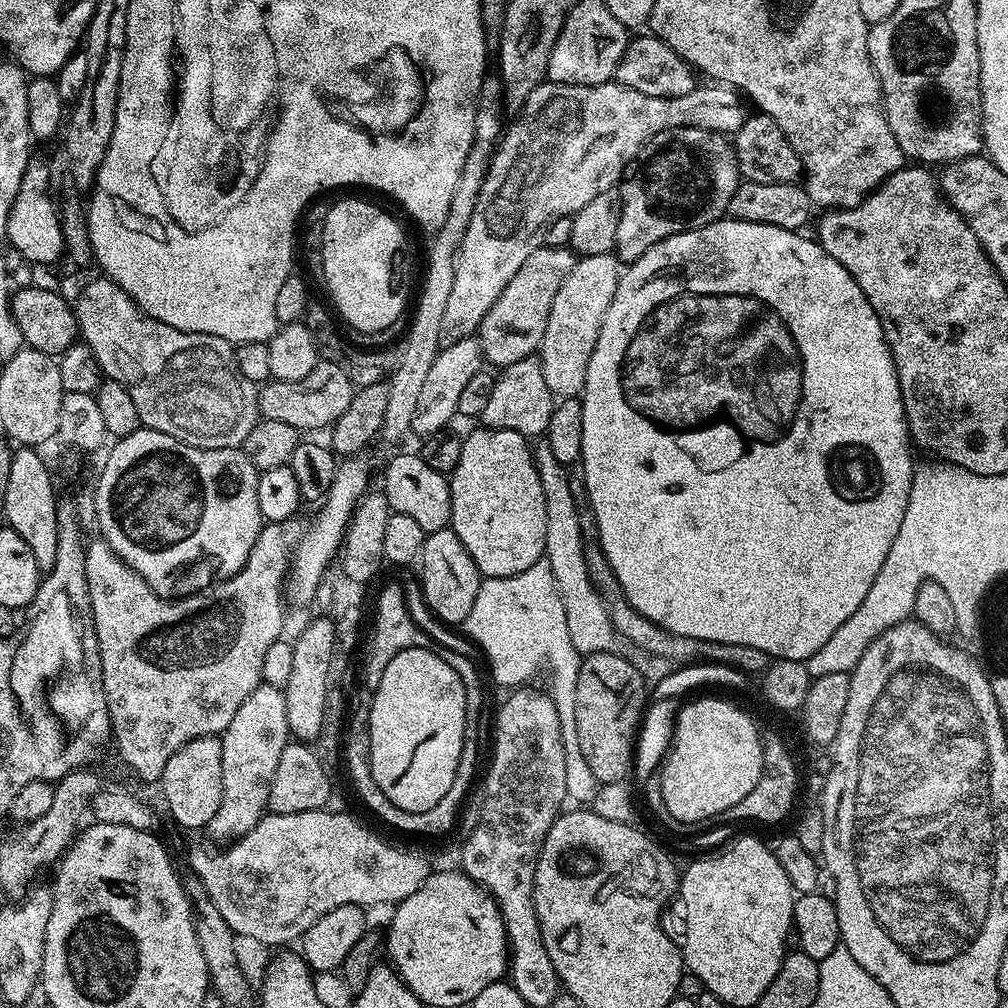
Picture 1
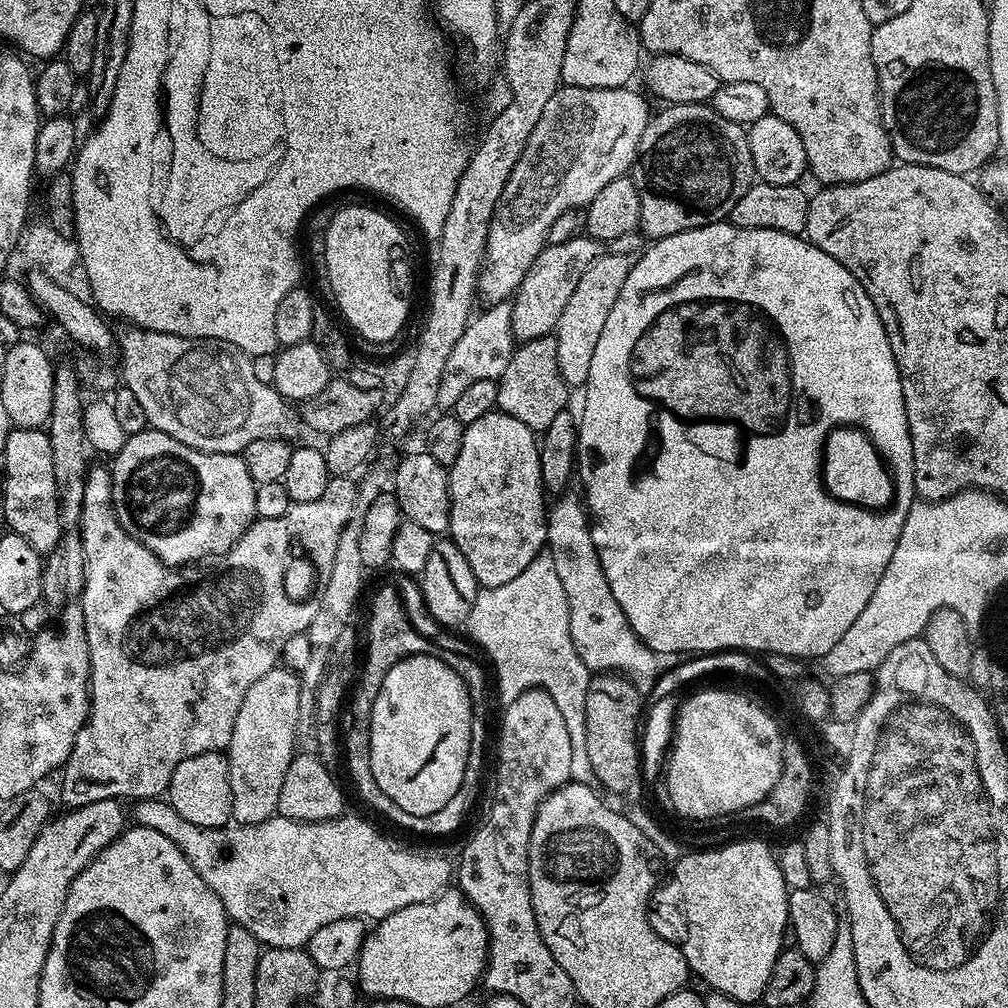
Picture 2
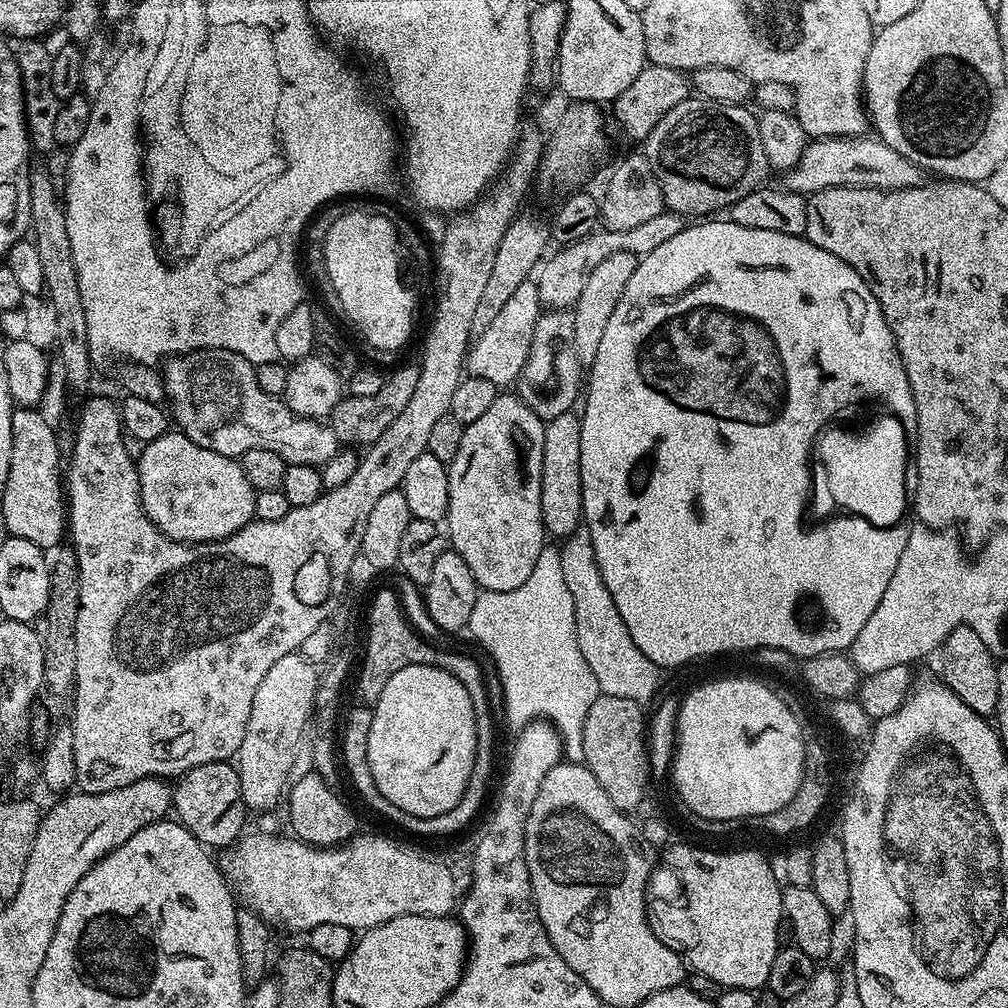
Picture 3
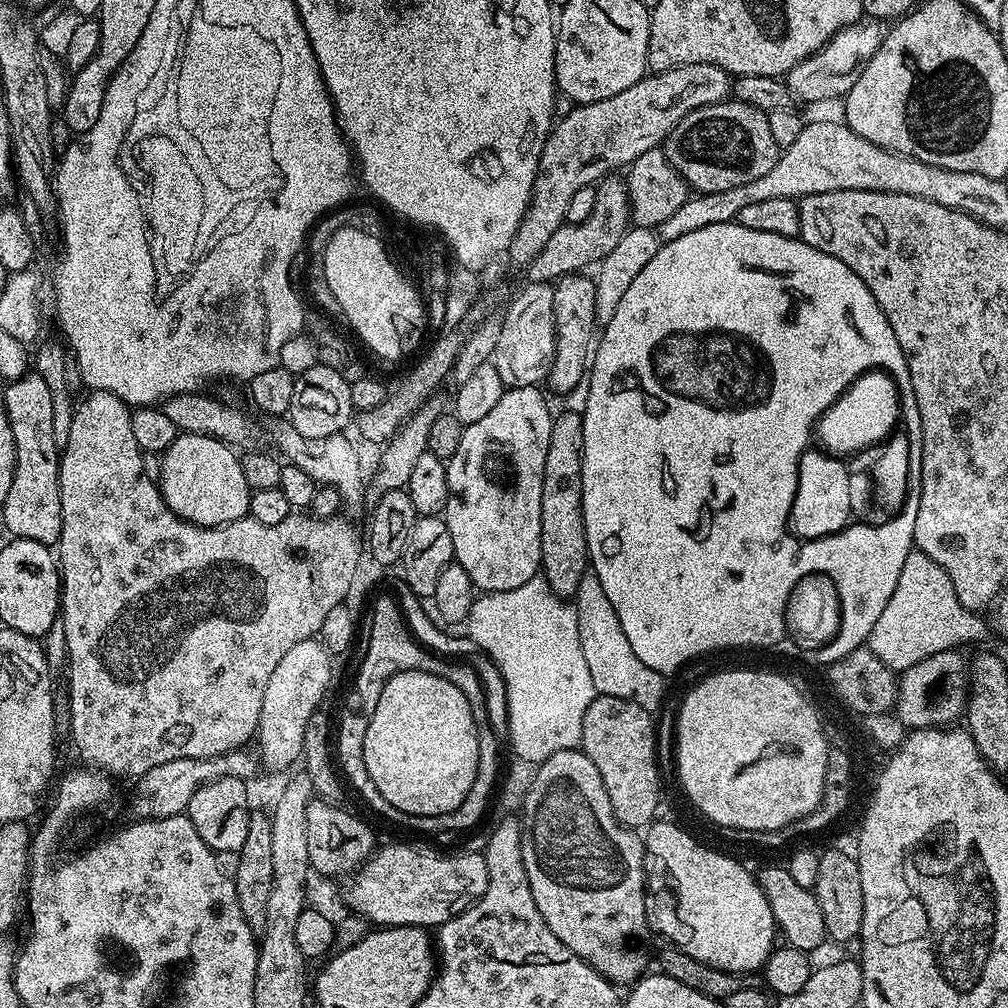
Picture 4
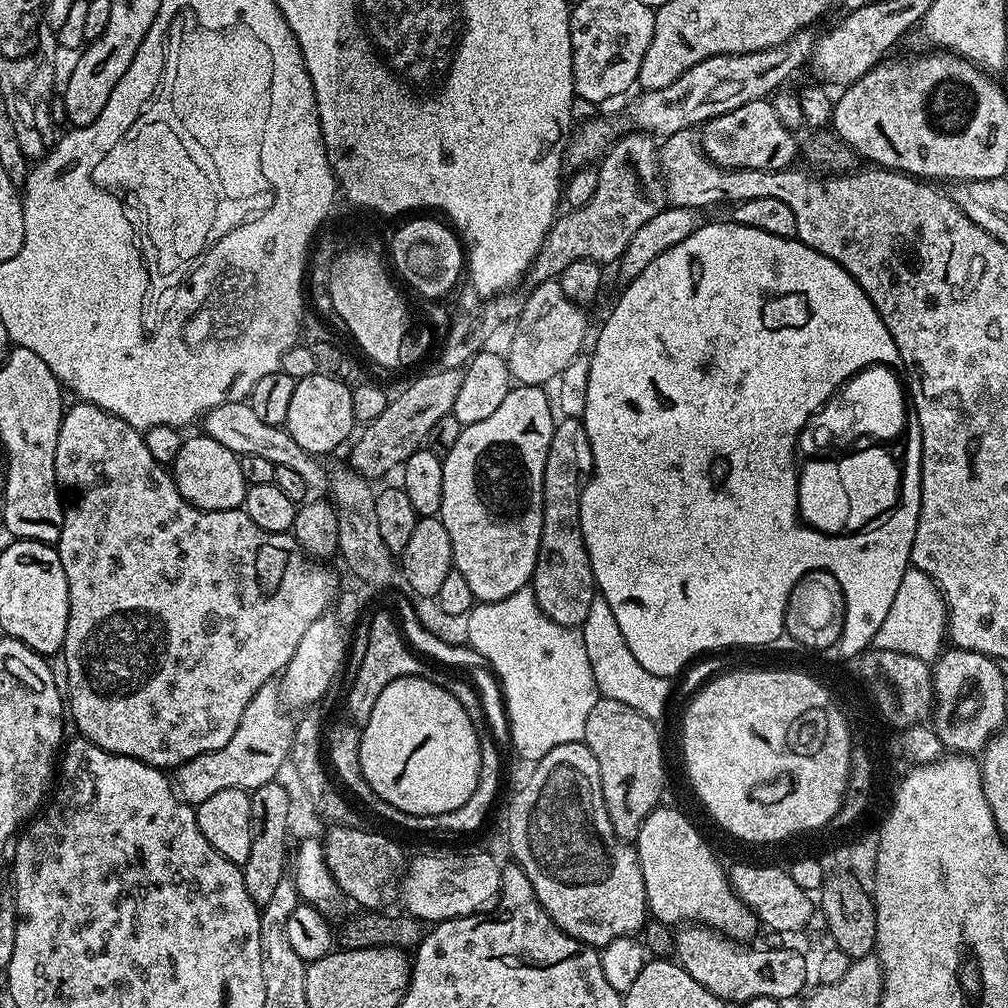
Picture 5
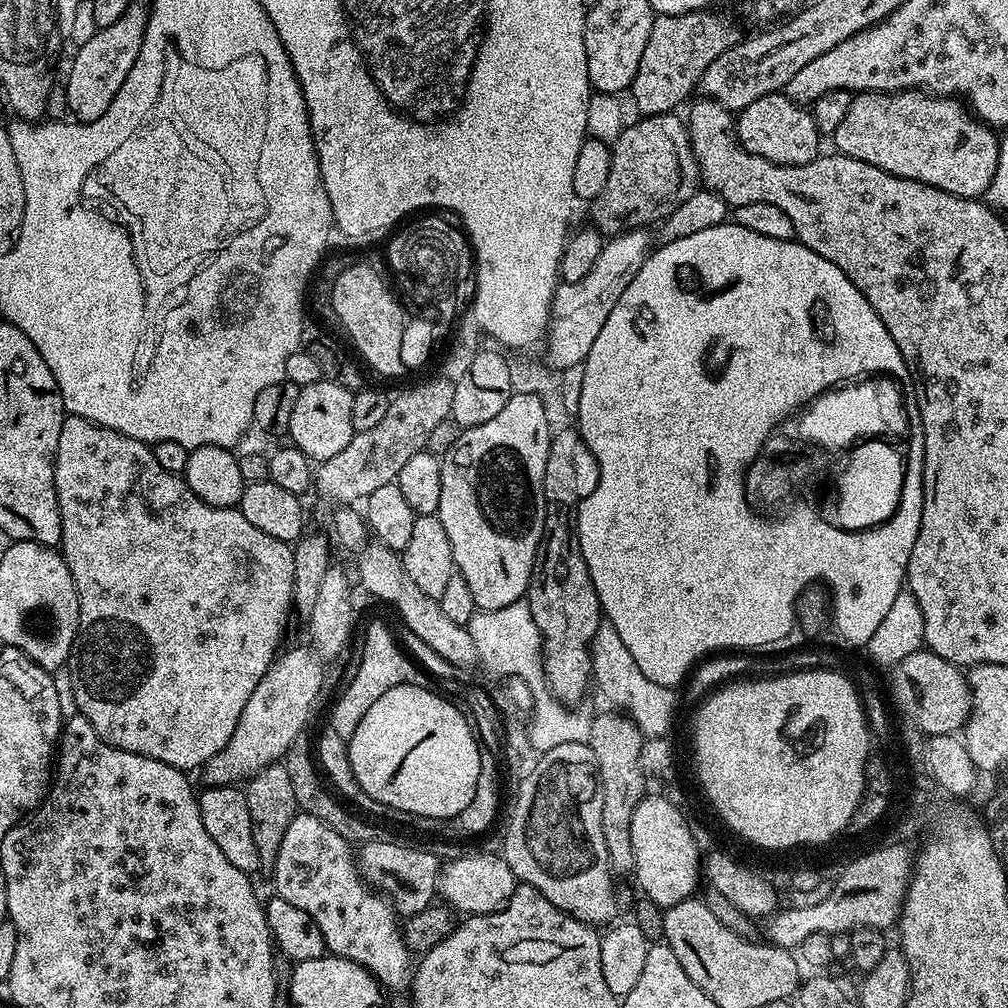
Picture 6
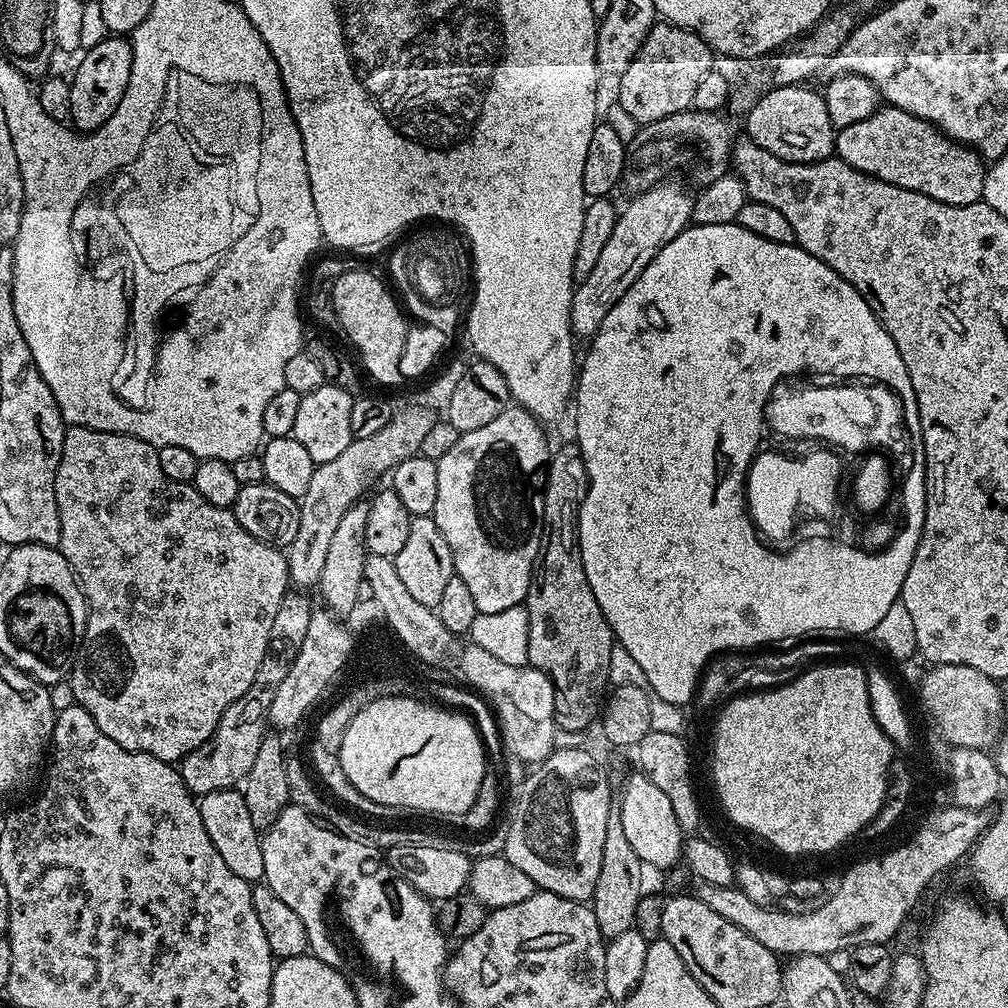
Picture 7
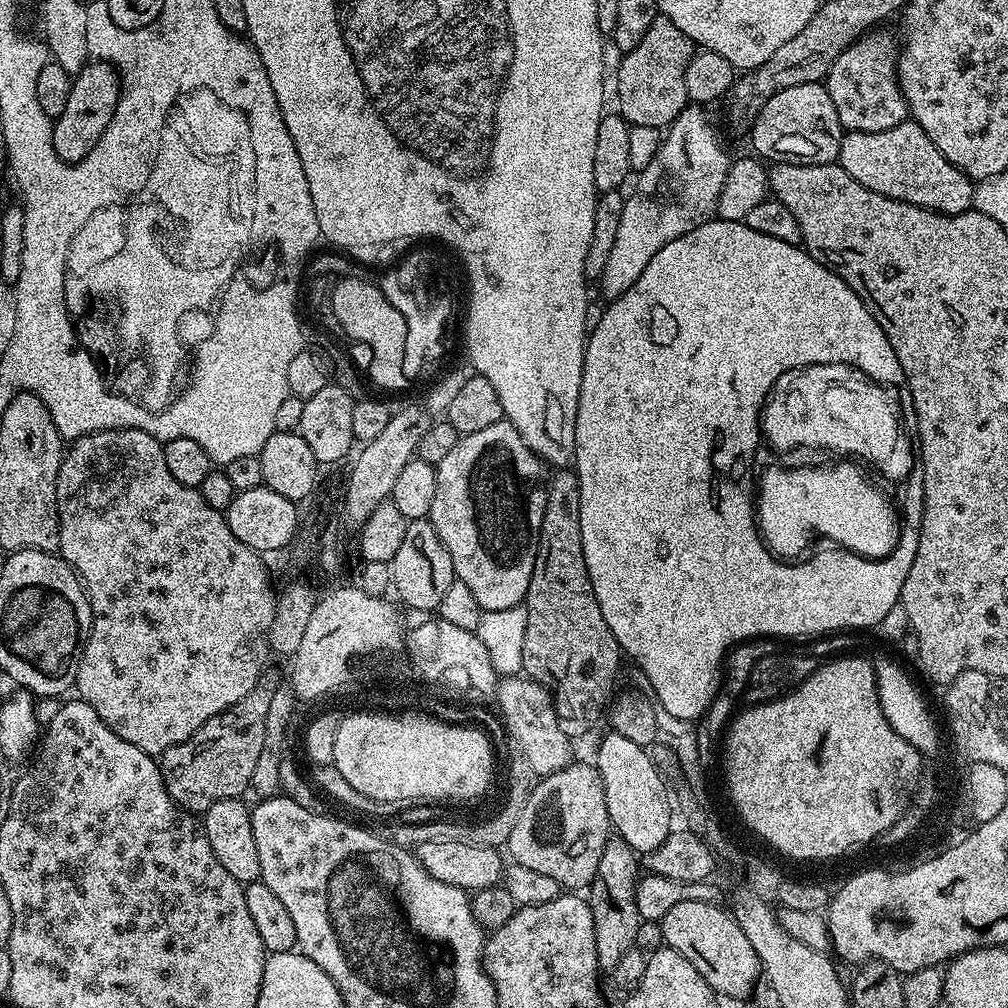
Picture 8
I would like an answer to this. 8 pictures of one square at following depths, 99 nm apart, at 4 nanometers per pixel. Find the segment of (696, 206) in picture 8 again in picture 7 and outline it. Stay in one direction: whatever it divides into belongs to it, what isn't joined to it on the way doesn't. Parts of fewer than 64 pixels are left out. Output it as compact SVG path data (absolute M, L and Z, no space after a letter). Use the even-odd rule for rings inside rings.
M661 182L635 195L617 215L614 234L598 258L598 266L590 270L590 278L579 281L572 293L572 331L577 337L591 338L602 326L602 318L614 310L614 302L638 282L638 274L678 234L692 224L694 196L680 184Z

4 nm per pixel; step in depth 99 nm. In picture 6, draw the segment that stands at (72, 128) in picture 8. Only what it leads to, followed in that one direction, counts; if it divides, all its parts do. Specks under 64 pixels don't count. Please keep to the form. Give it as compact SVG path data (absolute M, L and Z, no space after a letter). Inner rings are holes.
M134 2L128 7L126 14L118 18L118 22L97 30L90 42L75 49L76 57L68 68L66 87L68 110L73 117L77 116L77 121L94 121L102 118L106 110L110 110L110 102L114 102L118 90L122 90L126 74L130 74L136 64L138 50L142 50L142 38L148 25L148 10L147 3Z

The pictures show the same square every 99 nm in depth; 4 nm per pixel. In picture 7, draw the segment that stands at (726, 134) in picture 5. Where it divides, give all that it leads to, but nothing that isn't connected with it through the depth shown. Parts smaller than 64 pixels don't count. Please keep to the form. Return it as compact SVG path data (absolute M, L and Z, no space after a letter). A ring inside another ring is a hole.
M787 84L781 88L770 88L761 96L759 102L746 114L748 120L747 139L752 140L762 150L770 150L783 160L789 160L795 164L813 164L819 160L827 160L833 155L836 147L837 128L830 122L830 110L826 110L826 102L819 91L816 92L812 86L801 86L798 84Z

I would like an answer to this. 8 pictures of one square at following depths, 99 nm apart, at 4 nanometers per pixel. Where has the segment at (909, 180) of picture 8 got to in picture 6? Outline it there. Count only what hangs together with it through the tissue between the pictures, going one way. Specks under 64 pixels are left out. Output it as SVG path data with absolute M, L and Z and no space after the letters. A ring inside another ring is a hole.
M923 90L862 92L853 95L850 110L846 110L846 118L842 118L838 130L834 133L834 140L835 151L841 156L870 162L870 166L878 166L878 170L886 170L890 174L910 178L914 182L922 182L938 190L946 190L946 194L961 196L963 200L975 200L987 193L988 187L994 182L1000 157L997 133L983 120L977 120L959 99L933 96Z

